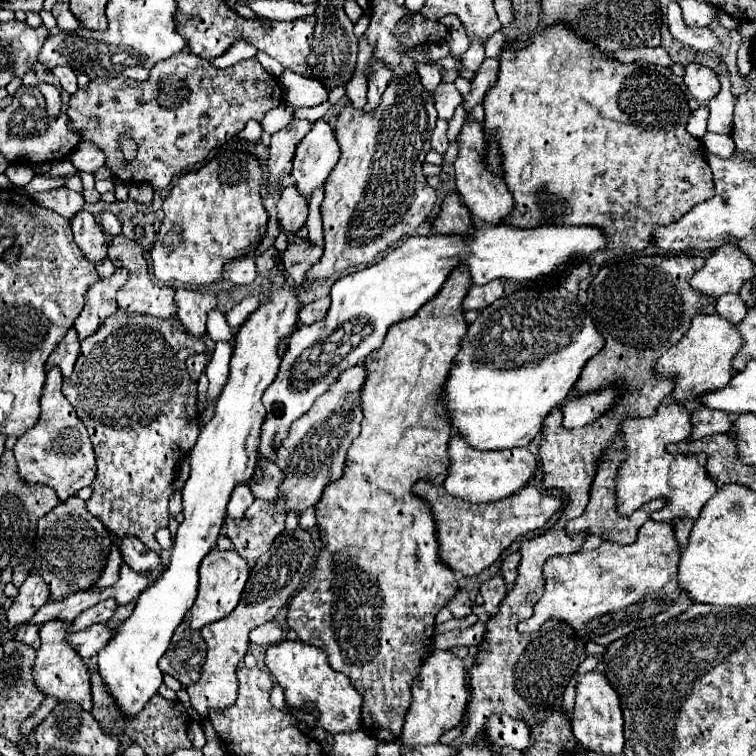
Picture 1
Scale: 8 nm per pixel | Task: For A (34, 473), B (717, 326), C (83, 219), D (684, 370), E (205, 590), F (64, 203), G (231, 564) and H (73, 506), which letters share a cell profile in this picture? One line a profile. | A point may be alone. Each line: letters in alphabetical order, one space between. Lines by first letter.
A
B D
C
E G
F
H

